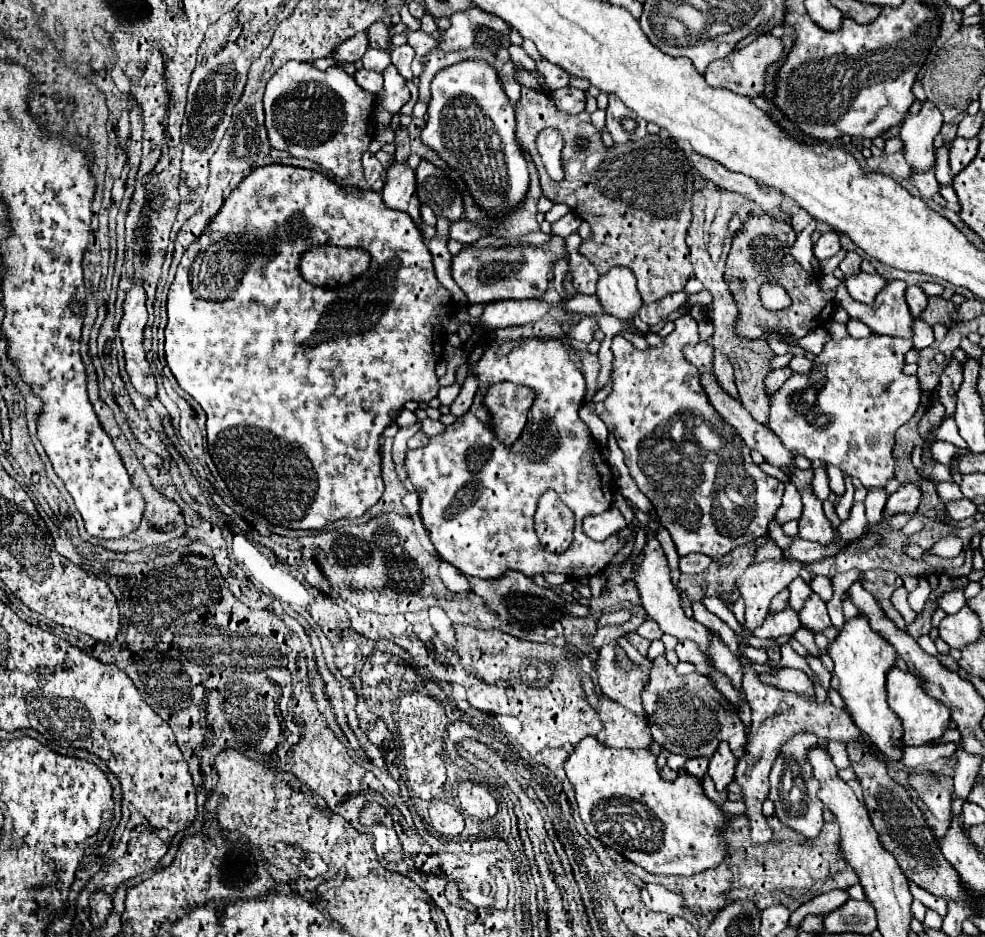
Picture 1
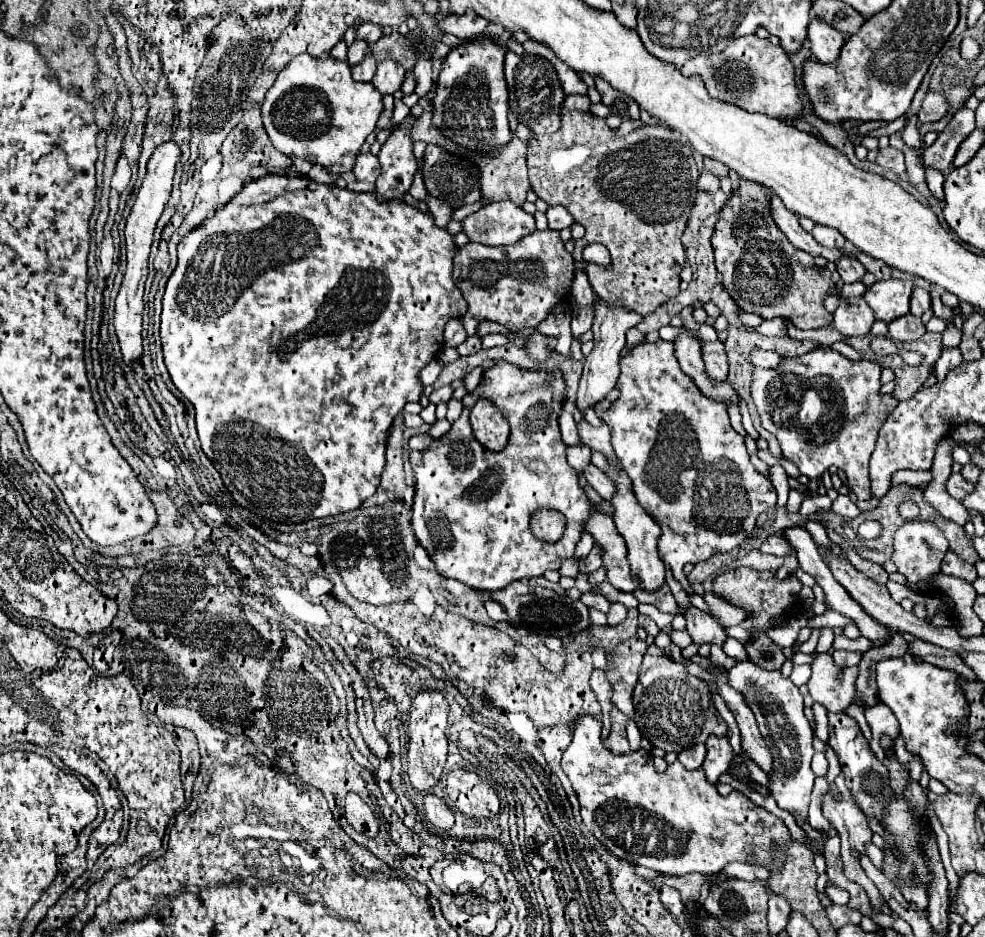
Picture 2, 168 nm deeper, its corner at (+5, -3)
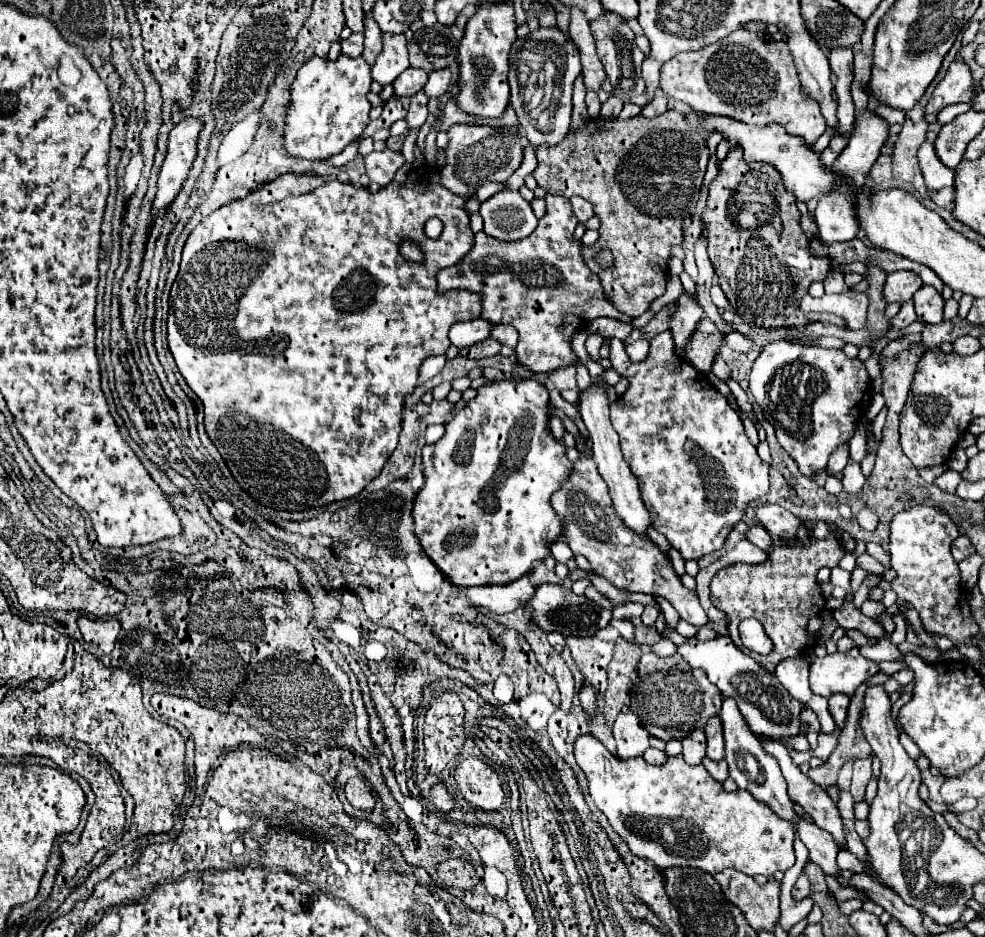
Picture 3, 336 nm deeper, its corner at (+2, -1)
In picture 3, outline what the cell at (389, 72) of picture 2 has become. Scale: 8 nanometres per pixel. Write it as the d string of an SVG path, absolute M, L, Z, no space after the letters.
M382 35L384 49L372 67L372 79L380 85L392 85L394 79L410 67L404 35Z

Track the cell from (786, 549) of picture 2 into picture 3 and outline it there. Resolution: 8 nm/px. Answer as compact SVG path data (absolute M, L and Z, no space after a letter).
M752 525L752 527L748 529L748 533L746 533L746 539L752 541L754 545L758 545L758 547L764 549L764 551L772 551L772 549L774 549L772 537L770 537L770 533L768 533L762 525Z

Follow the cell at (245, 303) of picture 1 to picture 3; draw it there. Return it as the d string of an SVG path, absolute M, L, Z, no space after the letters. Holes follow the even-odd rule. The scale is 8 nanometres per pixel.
M430 165L412 169L404 187L400 187L398 183L390 183L378 193L356 189L354 185L340 183L338 179L324 181L322 177L286 173L266 183L260 191L254 191L244 199L236 199L229 205L220 207L210 217L202 219L186 239L180 273L172 285L168 301L168 347L188 387L204 403L204 427L210 441L224 457L238 485L262 505L282 511L308 511L360 495L362 489L380 475L384 463L398 445L404 399L406 395L414 393L420 363L430 355L446 353L446 349L450 347L448 329L454 323L478 319L478 315L482 313L478 295L470 291L450 289L446 293L438 293L438 271L458 263L458 259L462 259L462 255L466 255L474 243L474 235L468 227L468 213L464 211L466 199L446 191L438 181L438 169L432 169ZM428 217L438 217L444 223L444 231L438 239L430 239L424 233L424 223L428 221ZM402 241L410 241L420 247L420 251L424 253L424 261L416 263L402 257Z

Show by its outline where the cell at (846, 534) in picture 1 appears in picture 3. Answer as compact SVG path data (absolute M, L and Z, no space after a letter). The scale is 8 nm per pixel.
M848 463L842 473L844 473L844 479L842 479L844 493L858 495L862 491L862 485L866 483L866 479L864 479L864 475L860 471L860 465L858 463Z

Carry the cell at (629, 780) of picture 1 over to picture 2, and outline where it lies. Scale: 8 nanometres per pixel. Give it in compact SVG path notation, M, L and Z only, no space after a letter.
M583 715L575 727L573 727L573 741L571 745L565 749L563 753L563 771L569 775L571 783L573 783L573 789L579 797L579 803L581 803L581 817L583 817L583 823L589 827L589 831L605 845L609 847L609 851L613 855L617 855L619 859L627 859L631 861L633 865L643 865L643 867L649 867L649 869L655 869L659 871L661 875L687 875L687 873L705 873L705 875L713 875L713 873L719 873L723 871L723 867L731 861L741 861L741 863L751 863L751 865L761 865L761 867L767 867L769 871L781 871L783 867L783 861L785 861L785 853L777 851L777 845L785 845L785 843L791 843L791 833L789 829L783 825L783 821L775 815L771 815L769 811L761 809L759 805L755 805L751 799L747 799L741 791L733 791L731 795L723 797L717 793L715 785L711 785L703 773L703 769L695 769L695 771L689 771L689 769L683 769L683 765L679 761L671 763L663 773L657 773L655 767L653 767L653 757L649 751L633 751L633 753L627 753L627 755L613 755L609 749L603 747L601 739L597 733L593 731L583 731L583 725L599 725L601 719L597 717L591 717L591 715Z

